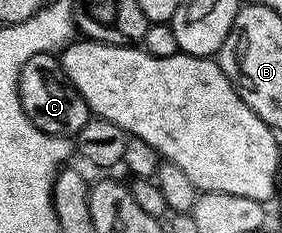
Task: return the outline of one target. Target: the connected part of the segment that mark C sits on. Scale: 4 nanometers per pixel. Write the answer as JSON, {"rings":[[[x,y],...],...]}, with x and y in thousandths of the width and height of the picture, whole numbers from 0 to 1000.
{"rings":[[[152,219],[106,245],[106,262],[92,262],[64,313],[57,378],[92,502],[106,502],[106,519],[124,545],[149,554],[149,571],[262,588],[319,506],[305,433],[227,326],[227,283],[213,275],[195,232]]]}

